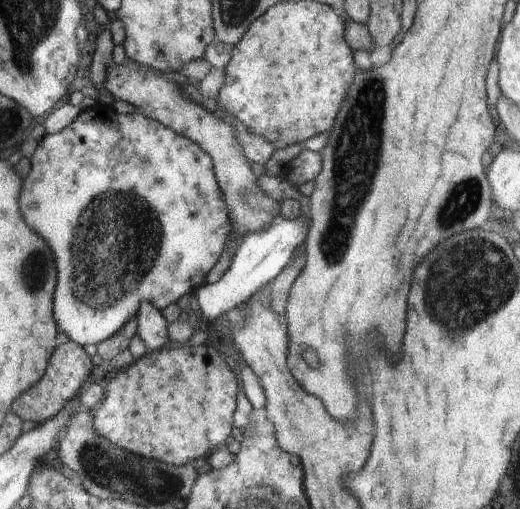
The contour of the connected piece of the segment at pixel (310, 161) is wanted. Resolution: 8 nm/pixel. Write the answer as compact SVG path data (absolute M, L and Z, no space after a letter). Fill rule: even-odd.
M303 147L300 154L290 161L284 170L282 176L286 181L293 184L294 187L300 187L306 184L320 173L322 167L322 156L320 152L313 152Z

